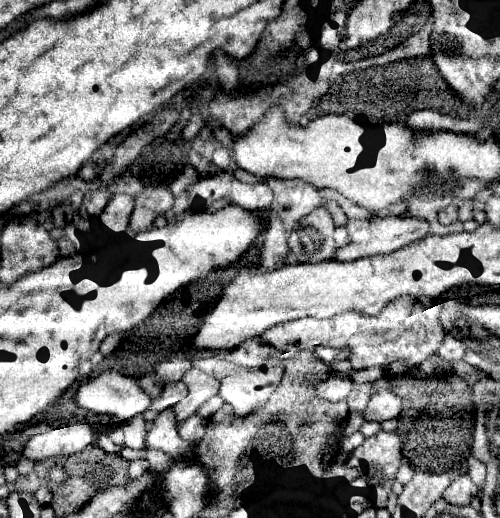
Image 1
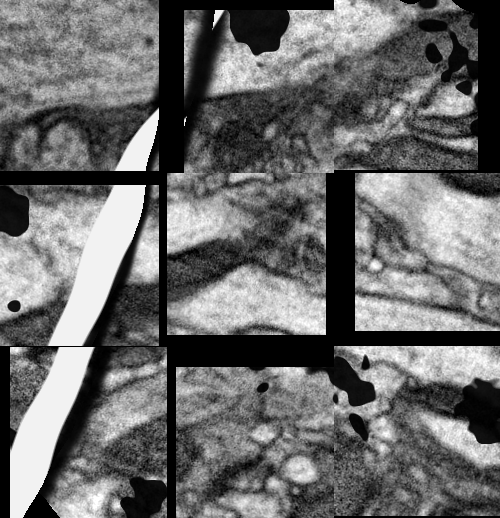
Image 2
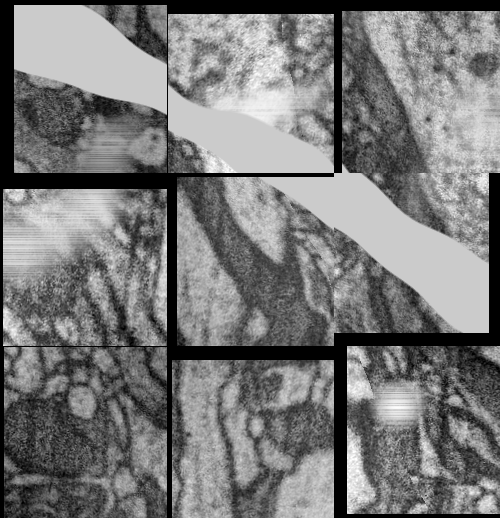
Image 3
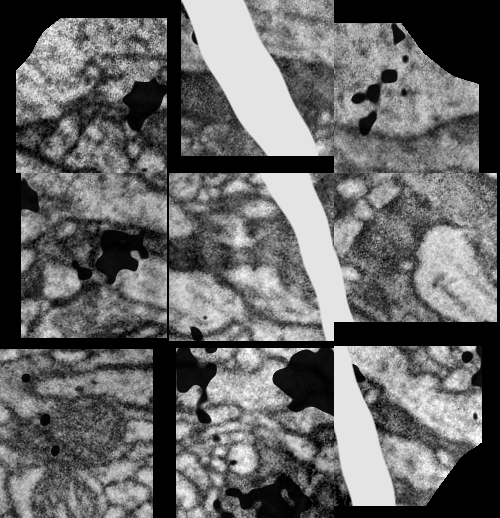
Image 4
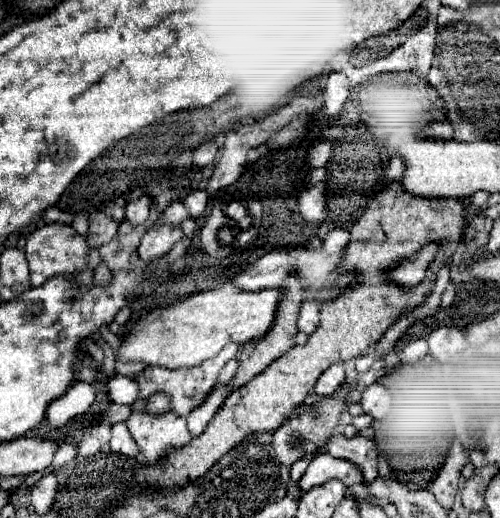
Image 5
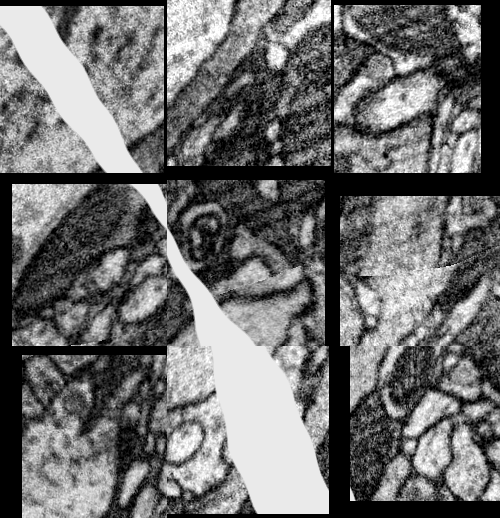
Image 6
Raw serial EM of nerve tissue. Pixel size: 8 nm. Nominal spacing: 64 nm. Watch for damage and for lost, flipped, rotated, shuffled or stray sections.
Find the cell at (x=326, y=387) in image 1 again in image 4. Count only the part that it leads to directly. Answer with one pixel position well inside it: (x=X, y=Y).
(x=217, y=415)

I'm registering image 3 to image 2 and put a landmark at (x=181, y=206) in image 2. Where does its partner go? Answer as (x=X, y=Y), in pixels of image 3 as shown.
(x=277, y=217)

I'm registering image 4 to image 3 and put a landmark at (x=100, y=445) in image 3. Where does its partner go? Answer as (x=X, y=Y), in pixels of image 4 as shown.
(x=284, y=465)

